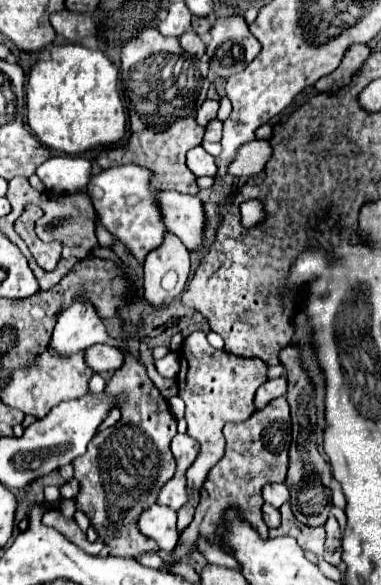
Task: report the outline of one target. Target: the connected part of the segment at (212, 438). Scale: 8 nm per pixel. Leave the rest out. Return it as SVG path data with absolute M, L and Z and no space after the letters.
M192 332L184 344L180 354L180 374L176 376L178 388L182 390L182 400L186 404L186 422L188 436L200 442L200 454L194 464L186 470L186 488L188 502L176 512L178 514L178 532L184 532L192 522L196 502L200 500L200 488L208 470L224 456L224 436L222 428L226 422L244 422L254 412L254 394L266 382L268 366L258 358L240 358L226 354L224 350L216 350L208 344L204 332Z

